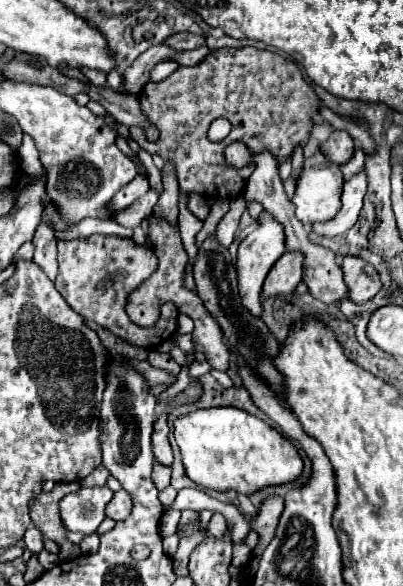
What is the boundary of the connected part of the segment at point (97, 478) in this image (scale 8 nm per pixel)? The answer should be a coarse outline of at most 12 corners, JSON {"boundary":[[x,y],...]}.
{"boundary":[[104,465],[94,469],[80,485],[102,485],[110,477]]}

